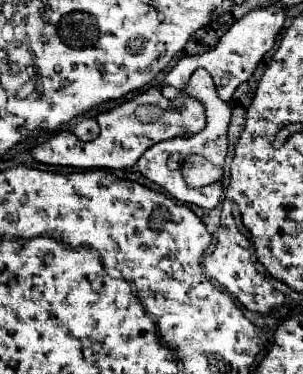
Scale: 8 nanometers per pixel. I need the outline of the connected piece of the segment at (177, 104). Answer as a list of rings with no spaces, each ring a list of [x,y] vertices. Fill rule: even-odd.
[[[152,87],[134,99],[118,105],[116,109],[104,111],[98,115],[100,121],[100,135],[84,143],[70,131],[62,131],[54,135],[48,143],[38,145],[32,149],[32,155],[36,161],[48,163],[48,165],[68,165],[68,167],[80,167],[80,169],[126,169],[132,167],[140,155],[150,149],[154,143],[162,139],[174,139],[174,137],[186,137],[196,135],[206,125],[206,109],[198,99],[194,97],[180,97],[180,99],[166,99],[158,87]],[[138,111],[150,111],[150,117],[138,117]]]

